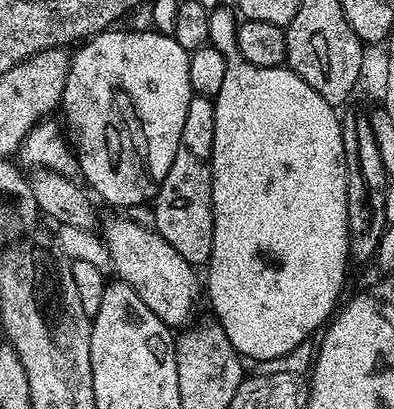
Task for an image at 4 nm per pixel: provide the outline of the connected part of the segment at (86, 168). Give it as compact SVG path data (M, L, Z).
M109 28L96 34L77 49L81 49L77 54L71 55L72 63L66 76L62 111L64 110L64 118L68 121L67 137L80 162L80 174L82 178L85 178L83 181L90 187L91 193L97 199L100 197L102 201L109 202L112 206L140 206L143 202L151 203L155 199L166 172L170 172L170 164L174 164L174 152L178 152L178 140L182 137L182 124L186 120L186 108L190 108L190 100L194 97L194 93L190 84L189 51L184 50L182 44L178 44L178 40L173 38L171 33L160 33L153 28L147 28L147 30L120 29Z

